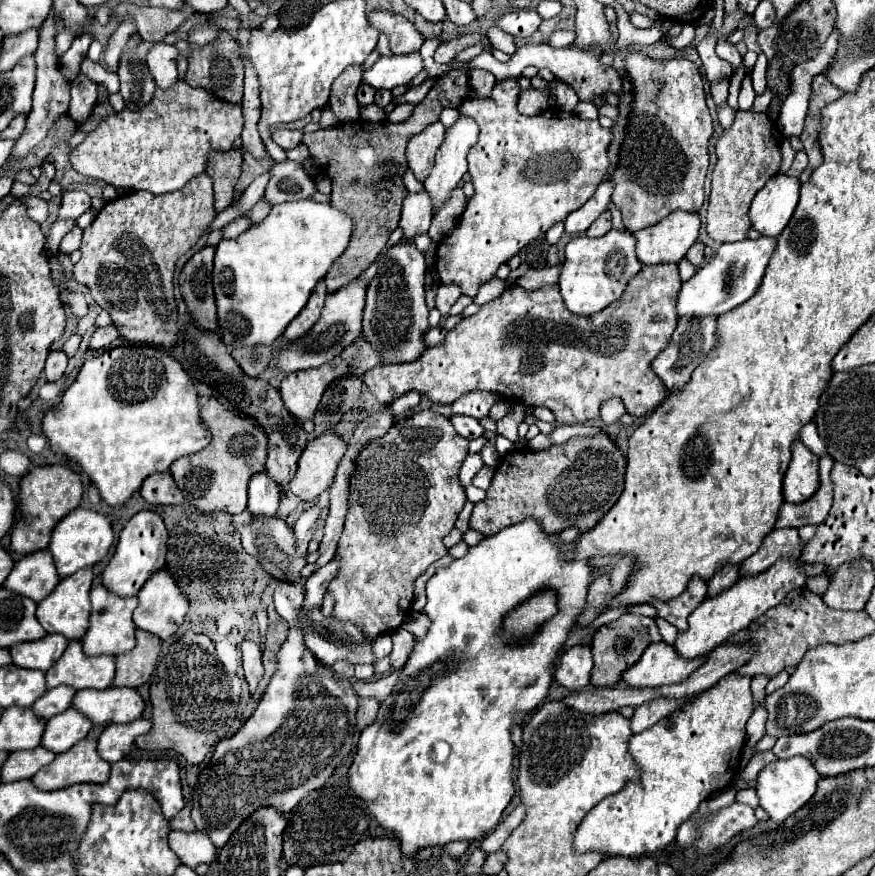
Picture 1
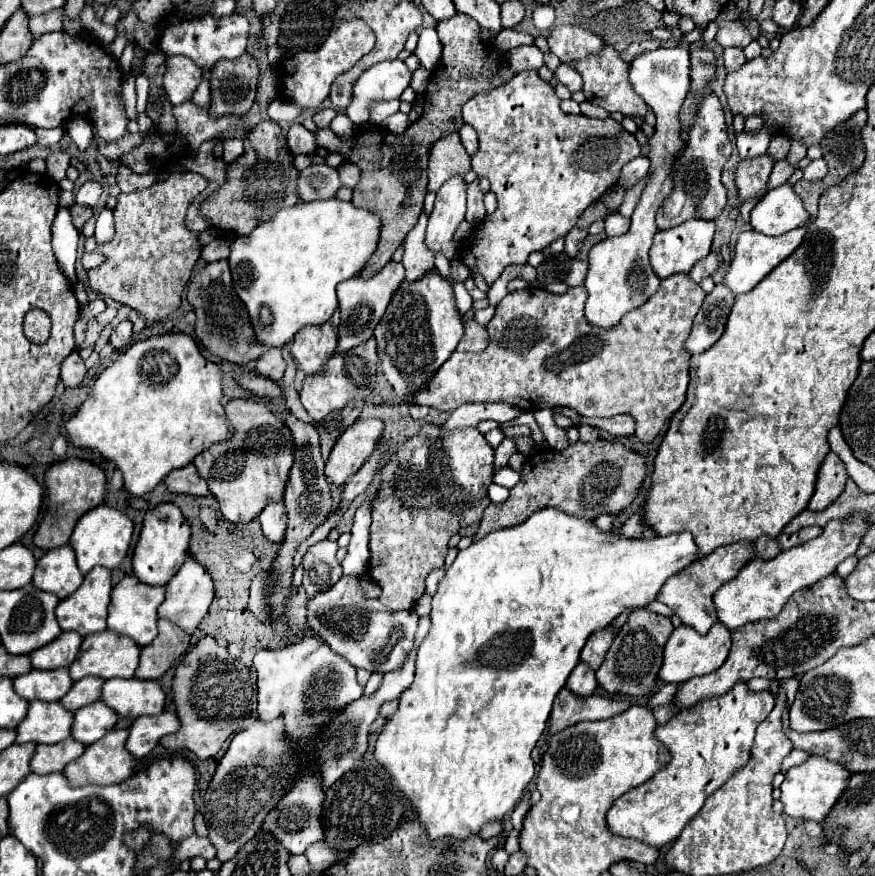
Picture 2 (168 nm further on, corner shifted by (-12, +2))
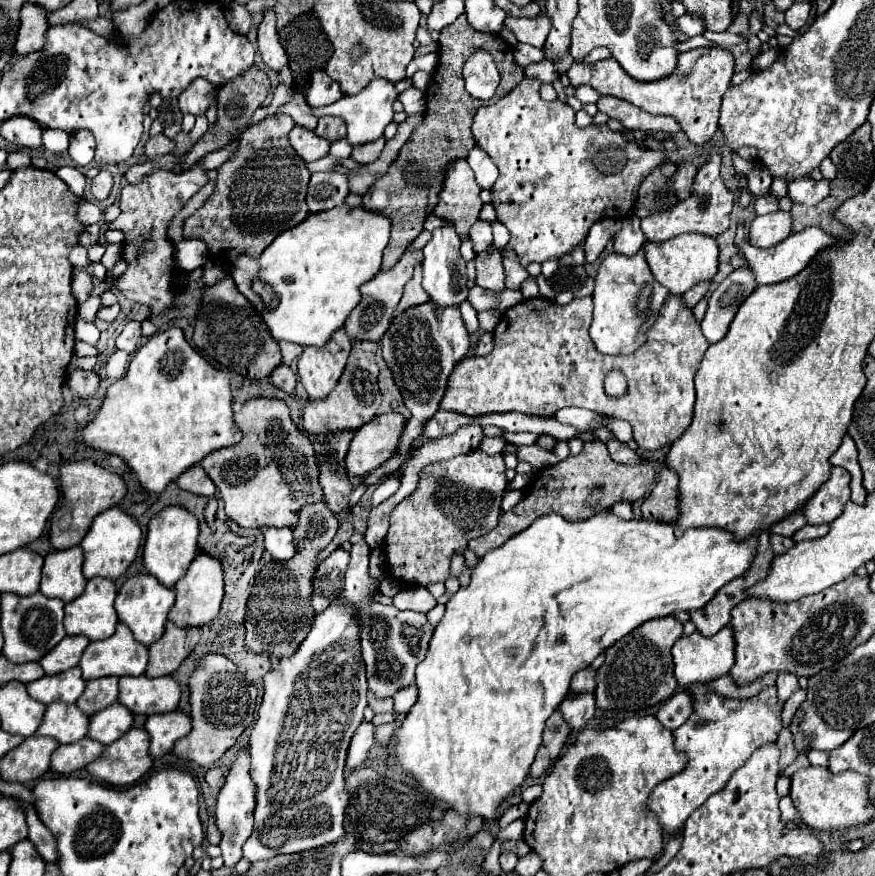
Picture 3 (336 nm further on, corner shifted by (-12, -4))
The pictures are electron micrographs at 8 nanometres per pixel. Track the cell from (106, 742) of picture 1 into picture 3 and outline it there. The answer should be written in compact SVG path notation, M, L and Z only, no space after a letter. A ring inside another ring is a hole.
M178 710L158 716L148 716L144 724L150 734L150 756L160 758L172 750L172 744L178 738L184 738L190 732L190 718Z

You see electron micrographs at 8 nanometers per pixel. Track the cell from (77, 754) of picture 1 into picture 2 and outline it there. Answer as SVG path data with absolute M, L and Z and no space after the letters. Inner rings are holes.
M112 730L112 732L108 732L98 742L86 746L86 752L80 758L72 760L64 768L64 776L70 780L72 786L82 786L82 784L88 784L88 782L94 782L94 784L118 784L118 782L124 782L126 778L132 776L134 766L136 766L136 758L126 750L126 738L128 738L128 730Z

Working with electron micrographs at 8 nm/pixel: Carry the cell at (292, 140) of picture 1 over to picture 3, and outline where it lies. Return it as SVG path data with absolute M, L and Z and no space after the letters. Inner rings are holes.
M294 126L288 134L292 148L296 150L296 154L304 160L304 162L314 162L320 160L328 154L330 150L330 142L322 140L320 136L316 136L312 130L306 130L304 126Z

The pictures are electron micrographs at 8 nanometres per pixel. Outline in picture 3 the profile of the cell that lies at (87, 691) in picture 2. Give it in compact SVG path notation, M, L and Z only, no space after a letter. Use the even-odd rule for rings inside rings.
M108 676L86 682L86 690L76 700L76 704L86 716L92 716L102 708L110 706L112 702L116 702L116 698L118 698L118 678Z

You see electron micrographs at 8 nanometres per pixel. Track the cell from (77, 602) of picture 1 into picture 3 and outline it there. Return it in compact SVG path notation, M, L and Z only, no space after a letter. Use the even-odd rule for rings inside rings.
M90 578L86 590L64 606L64 628L68 636L86 636L88 640L110 638L118 618L114 612L116 586L108 578Z

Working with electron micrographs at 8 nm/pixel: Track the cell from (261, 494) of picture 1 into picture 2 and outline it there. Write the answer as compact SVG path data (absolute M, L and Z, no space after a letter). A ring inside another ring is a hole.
M270 502L258 518L260 518L260 524L262 524L264 538L274 542L274 544L282 544L284 534L286 534L286 508L284 508L284 502Z

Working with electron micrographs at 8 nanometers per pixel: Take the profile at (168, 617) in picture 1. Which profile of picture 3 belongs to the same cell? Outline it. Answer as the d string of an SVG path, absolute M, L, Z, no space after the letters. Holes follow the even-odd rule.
M198 554L188 572L184 574L184 578L180 578L174 584L176 590L176 602L168 612L168 620L182 626L182 628L190 628L190 626L204 626L208 624L220 610L220 602L224 596L224 582L222 582L222 564L208 556L208 554Z

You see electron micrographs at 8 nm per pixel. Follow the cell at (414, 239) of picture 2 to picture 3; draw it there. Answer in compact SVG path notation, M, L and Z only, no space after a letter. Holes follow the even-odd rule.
M416 264L416 266L414 266L414 276L412 276L412 280L404 286L404 294L402 294L402 300L400 300L394 316L396 316L398 312L404 312L406 308L410 308L410 306L414 306L414 304L424 304L426 300L430 300L430 296L428 296L428 294L424 292L424 288L422 288L422 268L420 268L420 264Z

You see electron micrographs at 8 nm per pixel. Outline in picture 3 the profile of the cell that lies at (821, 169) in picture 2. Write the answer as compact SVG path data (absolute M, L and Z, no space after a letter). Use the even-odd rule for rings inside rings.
M796 178L788 184L788 194L792 202L814 206L822 198L826 198L830 192L830 182L826 178L814 180L814 178Z

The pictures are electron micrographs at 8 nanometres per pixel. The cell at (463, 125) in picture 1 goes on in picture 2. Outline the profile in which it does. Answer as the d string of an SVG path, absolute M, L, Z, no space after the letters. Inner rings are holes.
M450 178L436 194L436 204L428 220L426 246L432 254L444 254L448 260L460 260L454 232L466 214L466 182Z

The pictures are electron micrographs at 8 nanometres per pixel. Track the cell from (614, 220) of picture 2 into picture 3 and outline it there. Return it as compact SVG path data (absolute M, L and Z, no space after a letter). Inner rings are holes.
M638 216L626 218L620 232L614 236L612 242L614 242L614 252L626 254L626 256L636 254L642 248L642 244L646 242L646 238L640 230L640 218Z

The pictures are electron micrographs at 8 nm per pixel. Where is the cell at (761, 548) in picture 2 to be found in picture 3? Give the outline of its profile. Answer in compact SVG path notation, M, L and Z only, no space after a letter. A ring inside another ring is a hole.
M772 534L772 536L770 536L770 544L772 544L774 554L784 554L784 552L788 552L788 550L794 546L794 540L792 540L792 538L778 536L778 534Z

